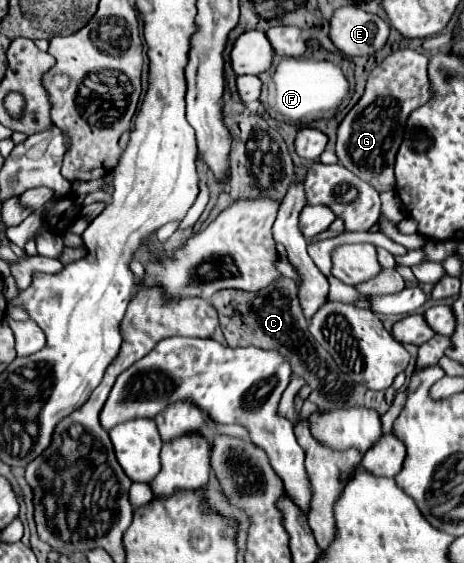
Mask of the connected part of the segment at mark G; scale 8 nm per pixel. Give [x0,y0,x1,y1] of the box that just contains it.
[337,49,433,191]

